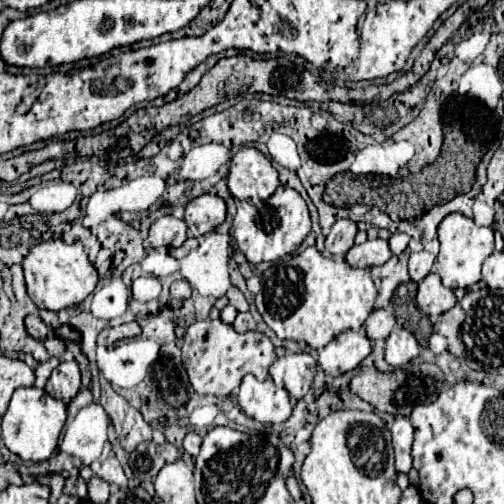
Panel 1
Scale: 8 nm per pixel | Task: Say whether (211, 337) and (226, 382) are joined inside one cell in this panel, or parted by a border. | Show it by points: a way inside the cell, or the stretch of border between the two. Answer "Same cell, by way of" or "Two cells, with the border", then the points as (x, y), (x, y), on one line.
Same cell, by way of (217, 373)

